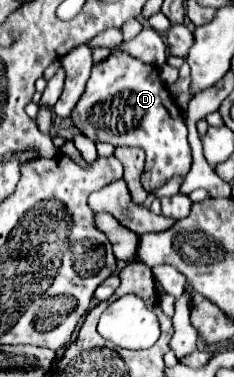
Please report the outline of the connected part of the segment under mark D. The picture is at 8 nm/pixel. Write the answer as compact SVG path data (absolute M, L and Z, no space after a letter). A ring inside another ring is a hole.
M128 54L108 56L104 62L92 68L92 76L88 80L86 92L76 104L72 112L74 124L80 128L84 136L94 142L108 142L112 146L138 146L146 152L146 170L142 174L142 186L150 192L154 188L164 186L174 176L186 176L192 168L192 150L188 144L188 128L184 124L184 112L178 108L166 86L158 78L158 68L144 64Z

